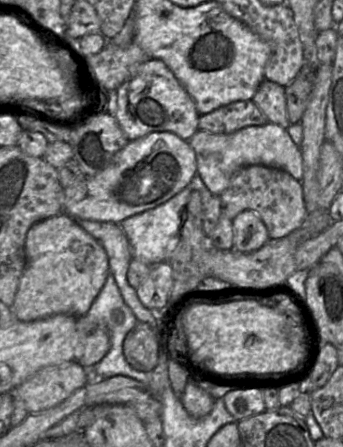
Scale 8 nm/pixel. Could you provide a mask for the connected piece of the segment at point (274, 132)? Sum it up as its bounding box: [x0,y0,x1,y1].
[188,122,303,196]

